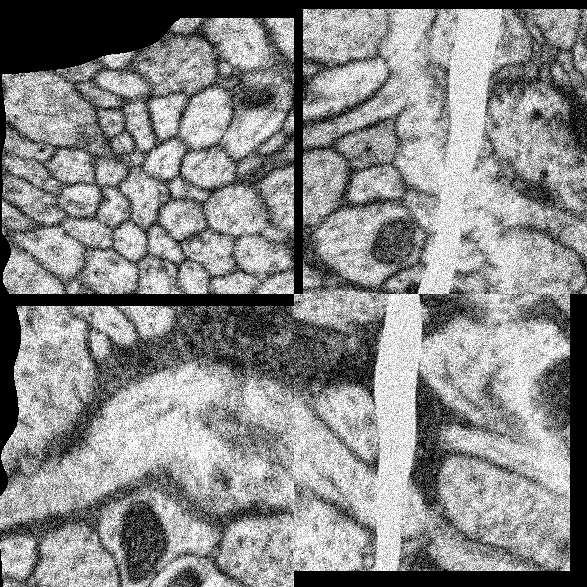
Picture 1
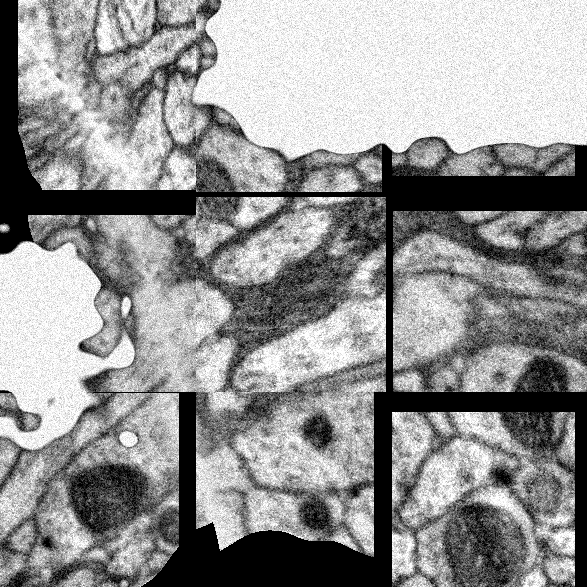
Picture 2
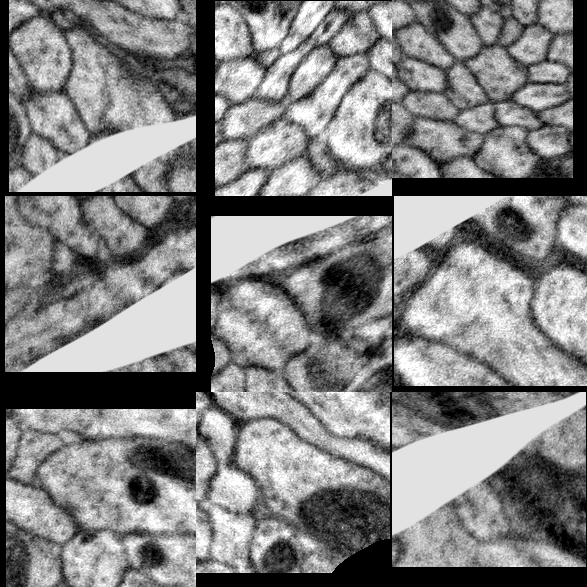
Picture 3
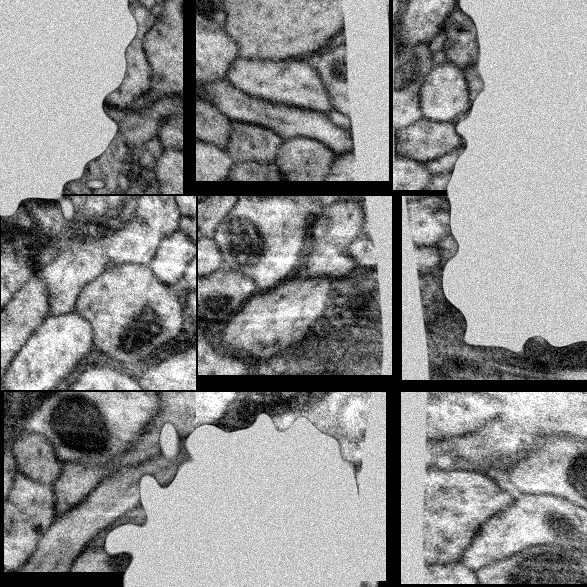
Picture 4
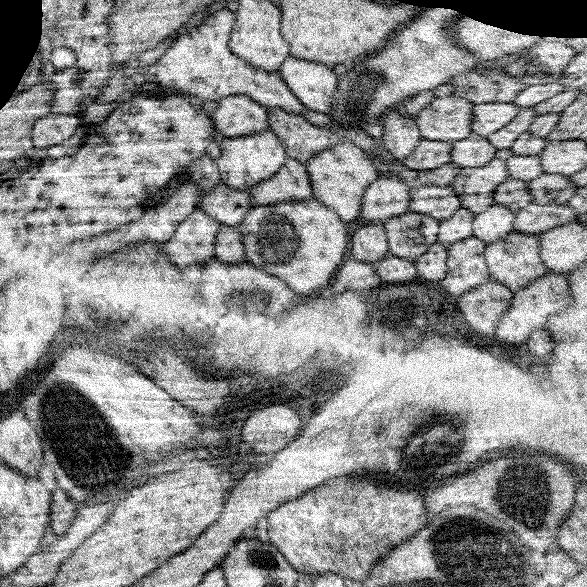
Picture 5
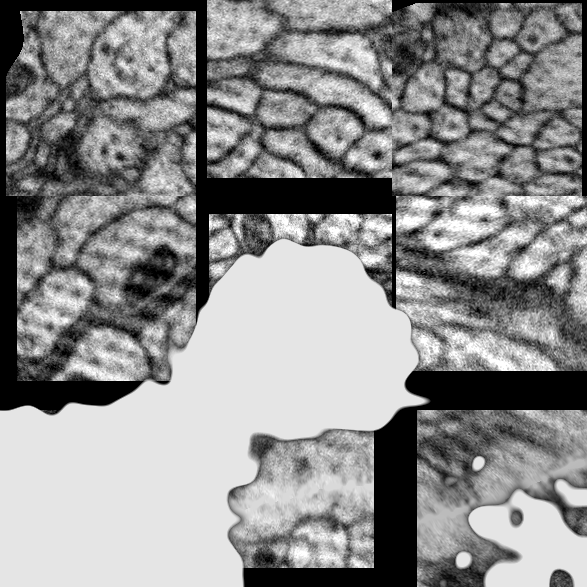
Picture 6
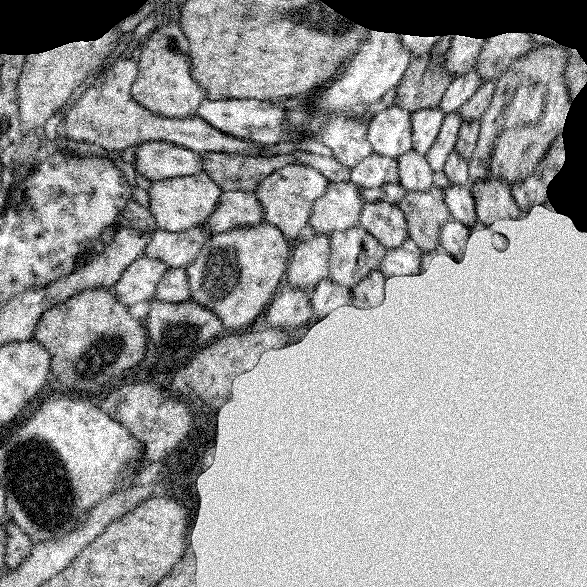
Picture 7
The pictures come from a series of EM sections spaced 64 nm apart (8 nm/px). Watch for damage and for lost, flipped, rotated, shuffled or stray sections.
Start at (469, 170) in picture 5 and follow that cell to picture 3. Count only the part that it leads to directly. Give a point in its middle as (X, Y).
(500, 75)

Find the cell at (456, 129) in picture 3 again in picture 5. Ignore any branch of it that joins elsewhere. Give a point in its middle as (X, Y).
(513, 260)

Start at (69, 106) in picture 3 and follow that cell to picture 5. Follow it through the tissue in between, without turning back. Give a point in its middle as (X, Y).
(191, 239)

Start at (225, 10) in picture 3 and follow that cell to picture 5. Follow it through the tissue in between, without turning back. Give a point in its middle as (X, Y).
(443, 122)

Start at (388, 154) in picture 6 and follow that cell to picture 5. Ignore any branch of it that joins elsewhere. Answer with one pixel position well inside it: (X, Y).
(386, 197)

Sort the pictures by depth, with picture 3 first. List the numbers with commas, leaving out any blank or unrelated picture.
3, 2, 6, 4, 1, 7, 5

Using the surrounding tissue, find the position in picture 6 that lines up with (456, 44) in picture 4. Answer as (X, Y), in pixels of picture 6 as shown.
(439, 47)

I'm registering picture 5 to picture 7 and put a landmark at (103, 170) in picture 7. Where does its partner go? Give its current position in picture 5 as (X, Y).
(186, 116)

